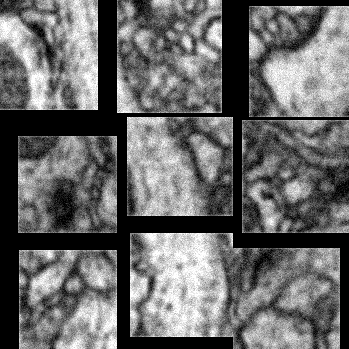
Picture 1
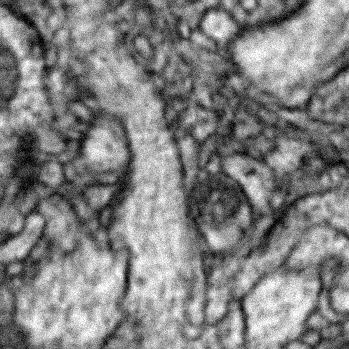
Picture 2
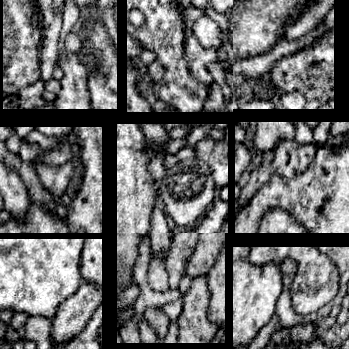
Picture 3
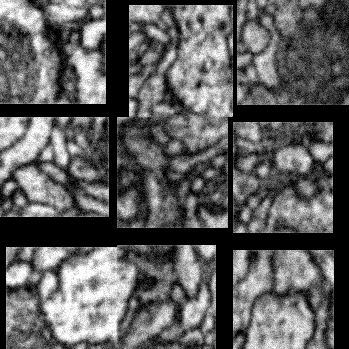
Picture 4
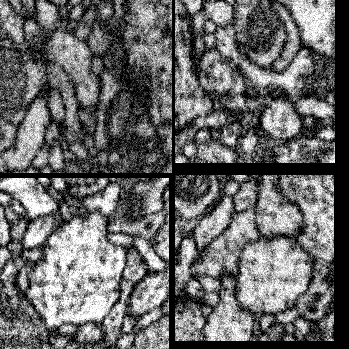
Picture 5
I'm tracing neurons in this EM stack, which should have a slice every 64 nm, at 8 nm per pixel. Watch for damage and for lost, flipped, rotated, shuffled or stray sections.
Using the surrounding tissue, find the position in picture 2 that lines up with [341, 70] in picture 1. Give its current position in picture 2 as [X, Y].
[330, 38]

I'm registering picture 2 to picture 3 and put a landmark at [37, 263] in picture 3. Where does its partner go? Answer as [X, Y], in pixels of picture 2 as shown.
[81, 291]

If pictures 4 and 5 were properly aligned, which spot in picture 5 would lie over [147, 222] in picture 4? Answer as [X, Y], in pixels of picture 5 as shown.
[119, 222]

